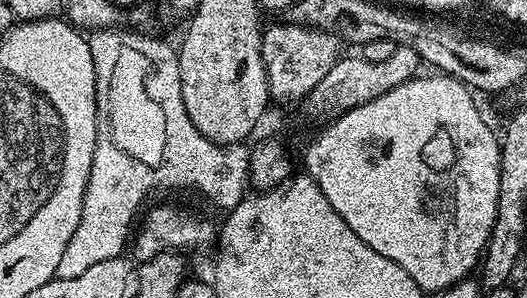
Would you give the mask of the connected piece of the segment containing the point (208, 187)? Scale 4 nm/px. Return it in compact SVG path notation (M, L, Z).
M121 26L99 29L88 37L91 58L95 62L97 145L95 158L91 162L91 174L83 198L83 214L79 218L79 226L75 226L75 234L71 234L67 248L59 258L56 275L59 280L79 278L79 274L91 270L91 266L122 255L126 251L131 229L142 211L141 203L148 198L149 192L156 188L194 188L195 191L202 192L211 203L218 204L225 208L224 210L231 210L245 199L250 187L250 149L244 143L224 145L211 142L206 136L199 134L199 130L195 130L195 122L187 118L187 106L183 106L179 82L178 49L174 45L172 48L165 40L156 40L155 37L144 36L141 32L124 30Z

